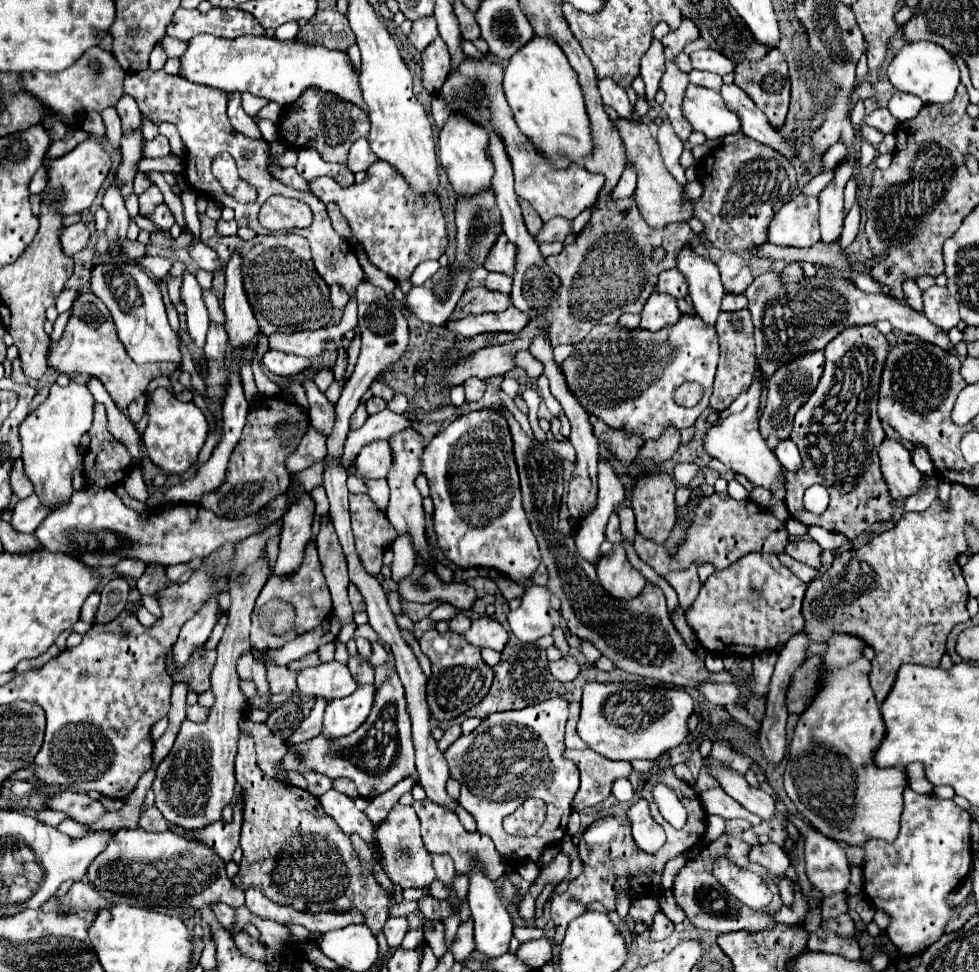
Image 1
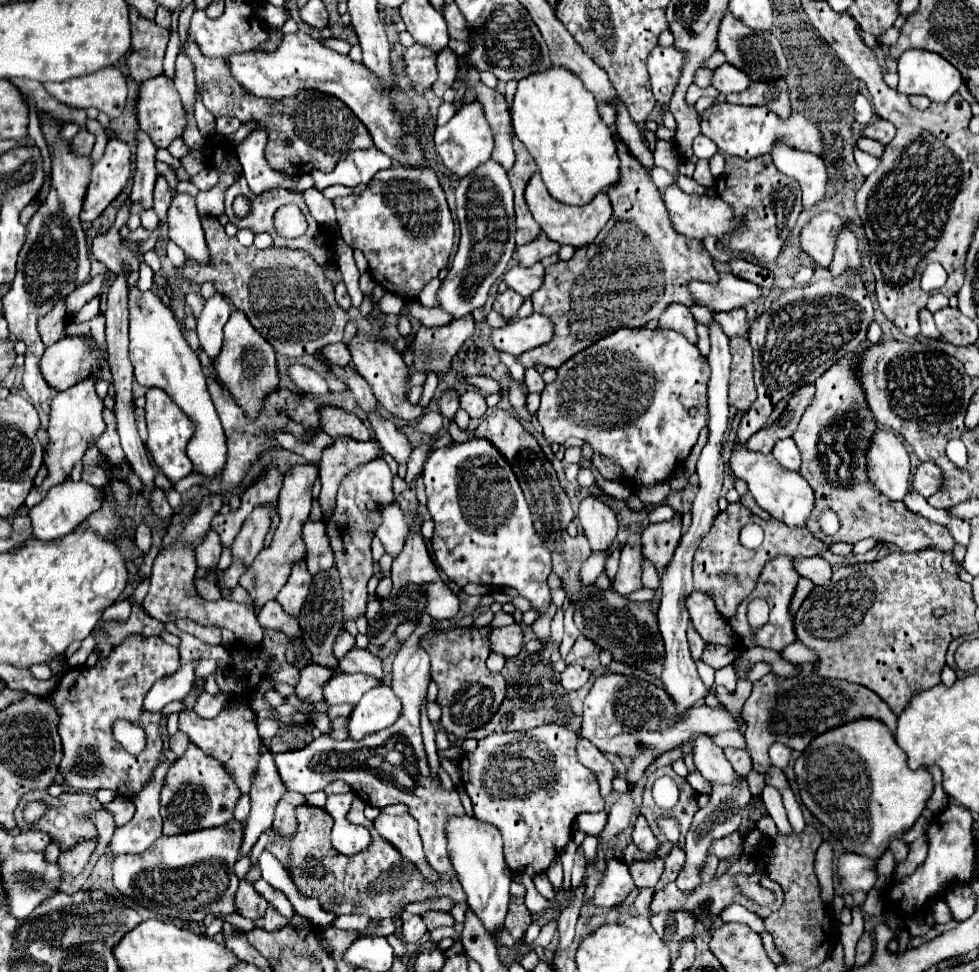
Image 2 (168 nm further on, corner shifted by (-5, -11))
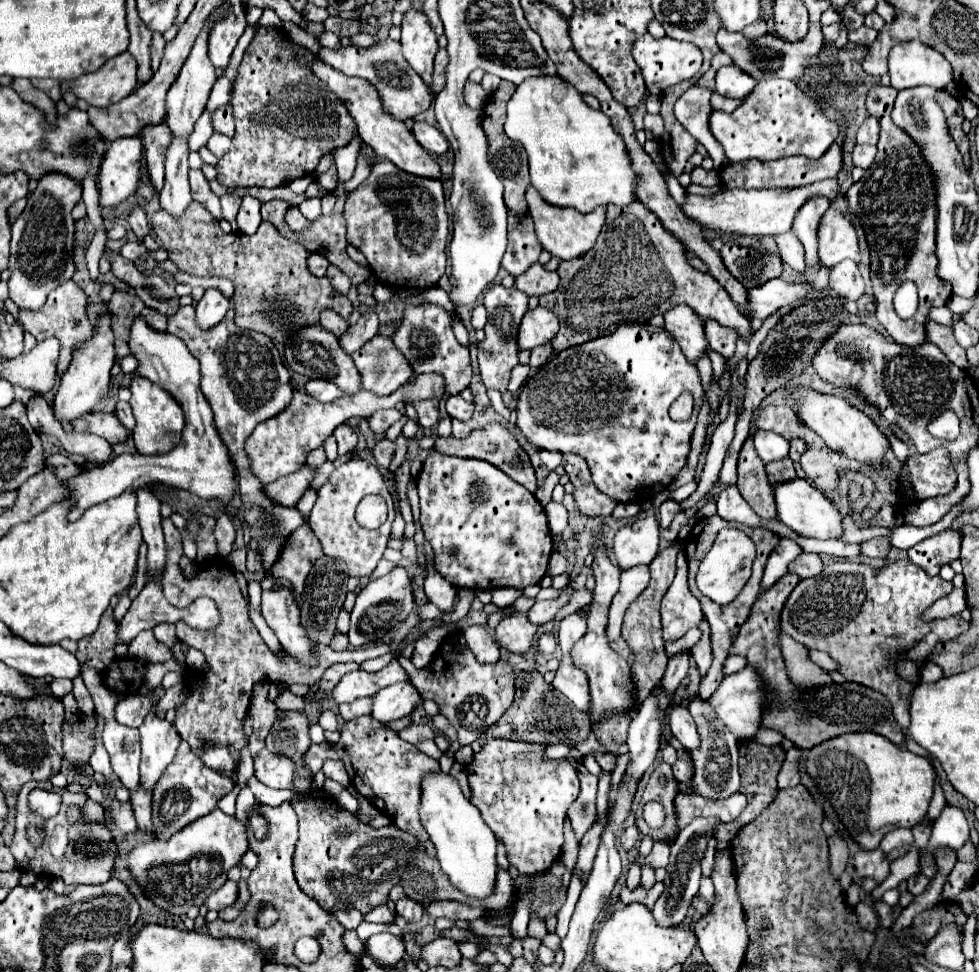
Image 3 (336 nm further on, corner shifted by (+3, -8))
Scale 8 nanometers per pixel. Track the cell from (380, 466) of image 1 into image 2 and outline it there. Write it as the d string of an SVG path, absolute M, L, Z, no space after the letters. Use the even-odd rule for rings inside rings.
M374 459L372 463L364 463L356 467L356 471L350 471L340 487L338 487L338 497L336 497L336 507L332 513L332 519L328 523L328 535L332 543L332 551L336 555L336 569L340 571L340 583L342 583L342 611L344 619L340 623L340 633L346 631L346 621L348 619L358 619L366 613L366 603L368 603L368 591L366 583L372 577L372 553L370 553L370 541L372 535L380 521L366 521L368 519L368 501L376 501L380 505L386 505L394 499L392 495L392 471L384 459Z

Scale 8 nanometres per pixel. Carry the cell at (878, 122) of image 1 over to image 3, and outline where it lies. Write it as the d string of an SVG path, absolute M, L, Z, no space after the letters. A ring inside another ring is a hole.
M868 116L860 130L858 130L858 144L876 144L878 142L878 134L880 134L880 124L876 118Z

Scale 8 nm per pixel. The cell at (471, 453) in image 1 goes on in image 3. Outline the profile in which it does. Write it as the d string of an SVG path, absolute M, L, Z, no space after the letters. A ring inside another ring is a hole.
M430 450L430 456L422 464L422 470L416 478L420 494L420 522L426 540L434 550L436 570L456 588L470 590L492 590L498 586L526 588L540 582L546 574L546 566L552 554L552 534L548 528L546 512L542 504L528 492L524 486L516 484L496 466L484 460L468 460L456 456L442 456ZM514 538L514 544L508 540ZM452 546L458 548L458 554L450 554Z

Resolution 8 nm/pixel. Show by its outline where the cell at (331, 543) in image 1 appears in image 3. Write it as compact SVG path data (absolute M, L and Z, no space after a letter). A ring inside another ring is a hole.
M382 438L382 440L376 444L376 448L374 448L374 458L376 458L376 462L378 462L380 466L388 468L390 462L392 462L394 450L396 450L396 442L392 442L392 440L388 440L388 438Z

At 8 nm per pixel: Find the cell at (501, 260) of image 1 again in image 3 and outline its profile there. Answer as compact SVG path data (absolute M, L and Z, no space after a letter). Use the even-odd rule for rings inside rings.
M536 262L516 278L516 288L528 296L542 296L554 292L558 288L558 282L560 276L556 272L548 272Z

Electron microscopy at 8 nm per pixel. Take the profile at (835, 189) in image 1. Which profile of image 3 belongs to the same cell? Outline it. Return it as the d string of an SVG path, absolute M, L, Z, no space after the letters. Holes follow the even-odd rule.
M844 260L832 268L830 270L830 288L838 296L856 302L864 294L864 280L862 280L862 274L860 274L856 262Z

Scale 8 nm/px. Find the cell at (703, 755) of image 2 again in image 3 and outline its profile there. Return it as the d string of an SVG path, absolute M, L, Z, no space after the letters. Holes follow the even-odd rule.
M674 706L670 710L670 730L672 730L672 736L676 736L684 748L696 750L700 746L696 724L684 706Z

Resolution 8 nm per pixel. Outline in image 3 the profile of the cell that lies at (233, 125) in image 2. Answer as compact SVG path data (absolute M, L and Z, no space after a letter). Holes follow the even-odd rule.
M224 104L218 110L214 110L212 126L214 126L214 132L220 132L228 138L234 136L234 118L232 118L232 106L230 104Z

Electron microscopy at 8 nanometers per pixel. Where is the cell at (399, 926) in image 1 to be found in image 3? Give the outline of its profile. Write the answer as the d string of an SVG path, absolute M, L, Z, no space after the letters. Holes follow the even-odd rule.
M402 896L398 902L396 902L396 914L402 916L406 922L410 924L416 924L422 920L422 914L424 914L424 908L420 902L416 902L414 898L408 898L408 896Z

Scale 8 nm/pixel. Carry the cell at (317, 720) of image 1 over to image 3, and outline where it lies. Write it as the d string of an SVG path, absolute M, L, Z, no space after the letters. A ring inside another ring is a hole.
M360 698L350 704L340 704L340 714L344 720L352 720L370 712L372 712L372 698Z

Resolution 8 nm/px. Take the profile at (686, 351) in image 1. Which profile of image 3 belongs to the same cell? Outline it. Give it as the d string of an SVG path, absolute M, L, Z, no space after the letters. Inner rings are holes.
M622 324L610 336L554 354L534 376L530 376L516 400L516 426L540 450L582 456L596 488L614 502L638 504L640 500L666 490L666 486L670 486L676 474L686 466L690 436L696 428L696 414L702 406L702 396L704 390L700 386L698 370L686 360L670 332L654 328L652 324ZM684 390L694 396L694 412L686 422L674 422L668 416L668 408Z

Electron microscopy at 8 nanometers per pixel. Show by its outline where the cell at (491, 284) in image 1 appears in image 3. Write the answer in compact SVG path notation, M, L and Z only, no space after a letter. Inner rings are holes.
M494 284L484 294L484 308L488 312L488 322L484 326L486 338L478 342L478 364L480 364L480 376L486 388L494 388L498 392L506 392L506 386L510 382L510 370L518 364L518 344L516 344L516 332L522 322L524 312L528 310L528 296L520 292L518 288L504 288L502 284Z

